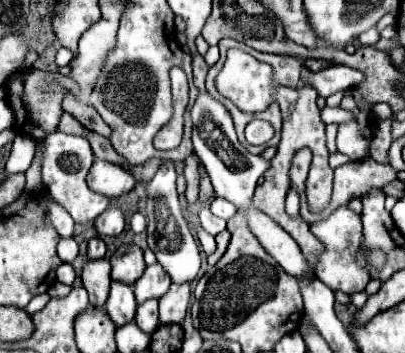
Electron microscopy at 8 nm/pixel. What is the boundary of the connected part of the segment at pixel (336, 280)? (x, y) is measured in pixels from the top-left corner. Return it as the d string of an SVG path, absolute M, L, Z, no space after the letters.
M343 205L337 211L333 211L329 215L329 219L311 225L311 233L319 241L323 241L323 251L315 263L315 277L321 279L333 291L337 291L337 289L341 289L343 293L363 291L365 285L369 283L369 273L367 273L367 269L361 269L355 263L355 253L361 245L361 217L357 213L353 213L347 205Z

